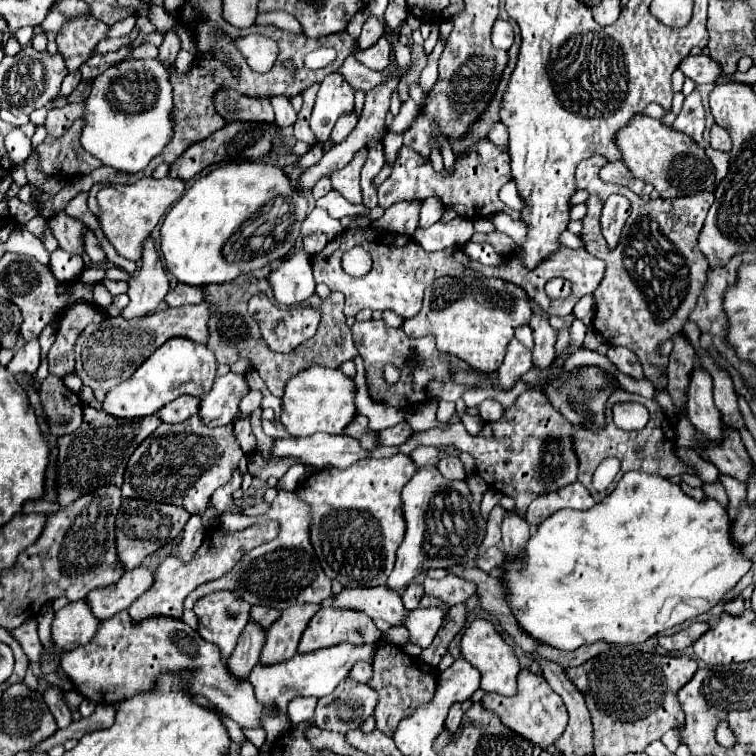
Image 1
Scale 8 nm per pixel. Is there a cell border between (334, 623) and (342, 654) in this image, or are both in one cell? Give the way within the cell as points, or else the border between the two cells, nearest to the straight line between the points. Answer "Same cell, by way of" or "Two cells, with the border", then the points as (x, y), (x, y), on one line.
Two cells, with the border (297, 654), (317, 652), (318, 650), (333, 648), (335, 645), (340, 644), (376, 644)

